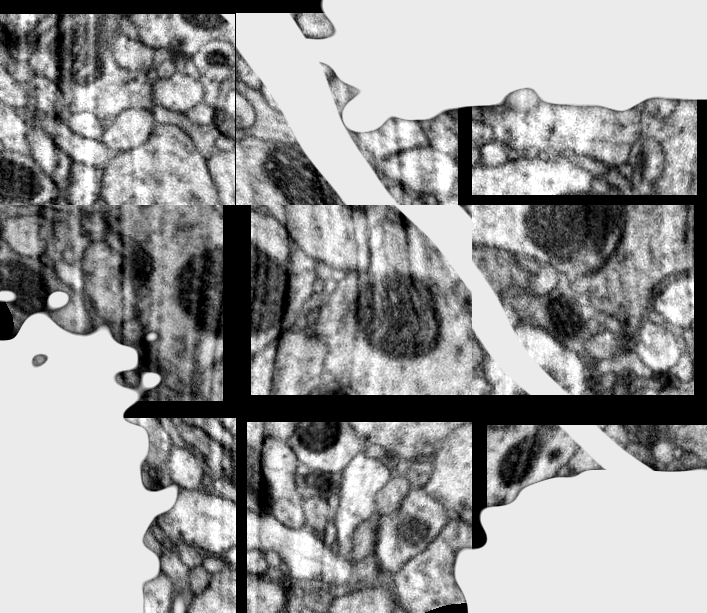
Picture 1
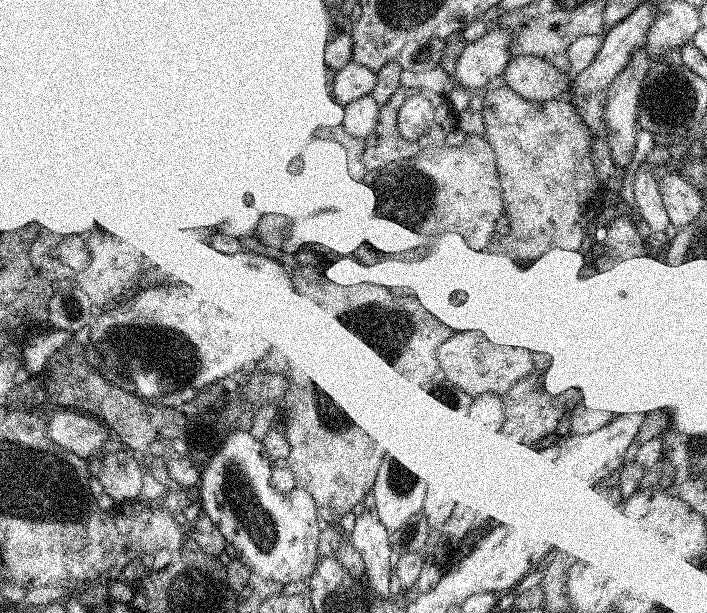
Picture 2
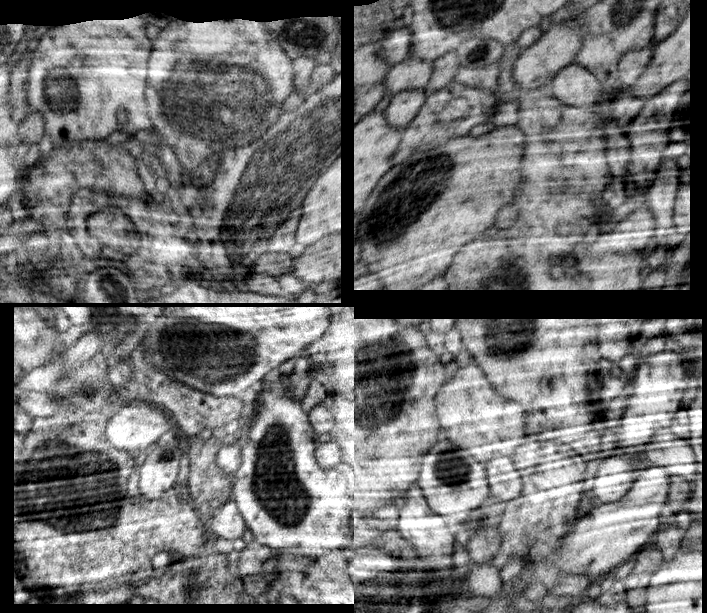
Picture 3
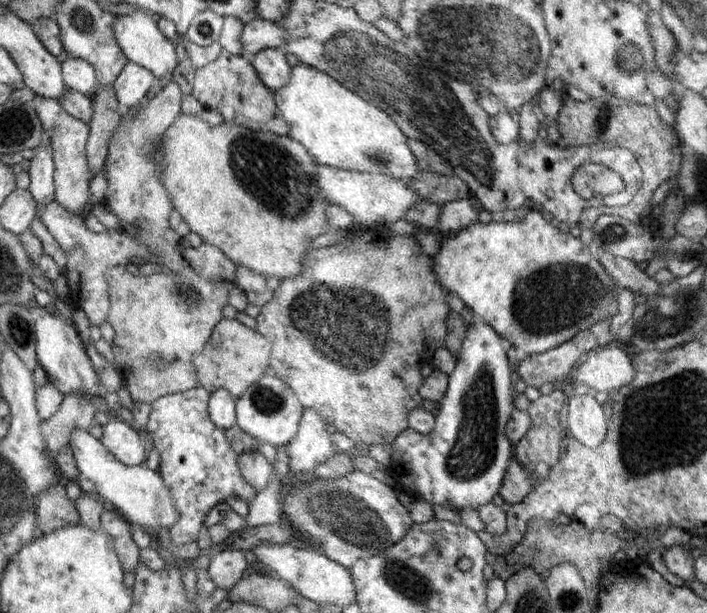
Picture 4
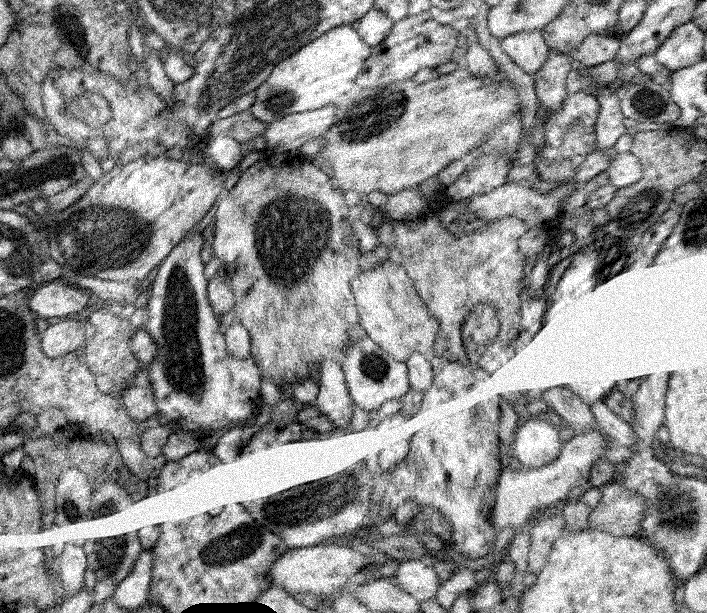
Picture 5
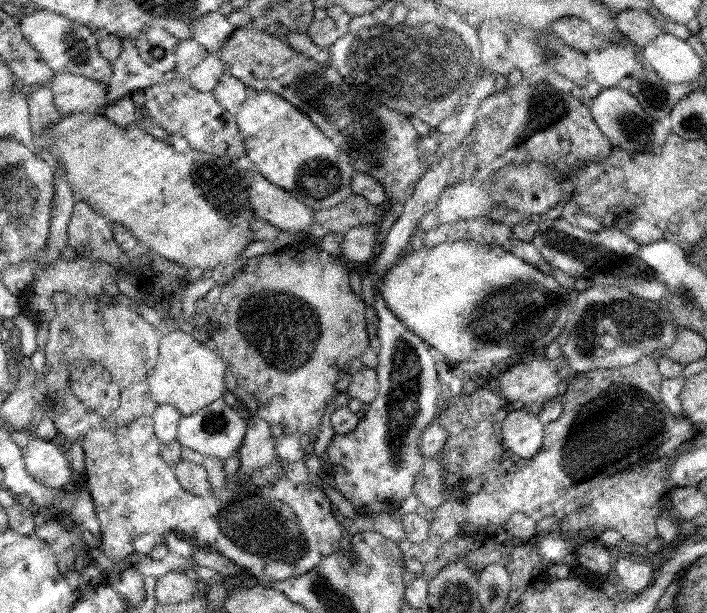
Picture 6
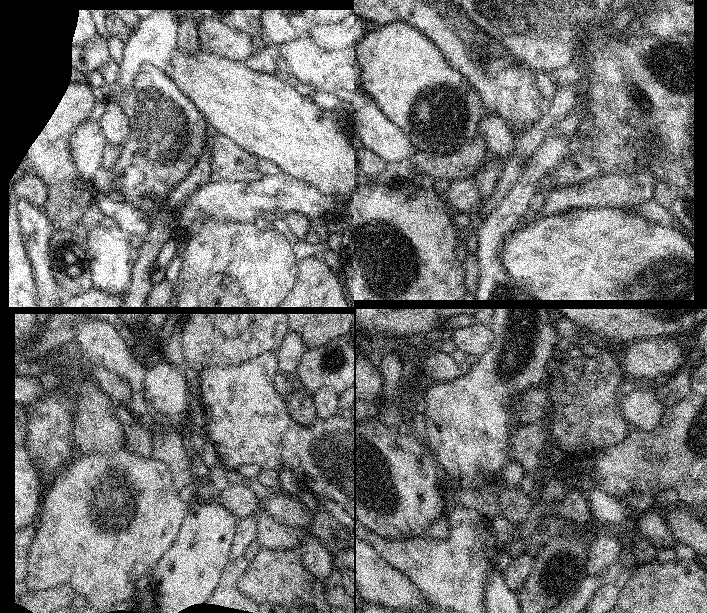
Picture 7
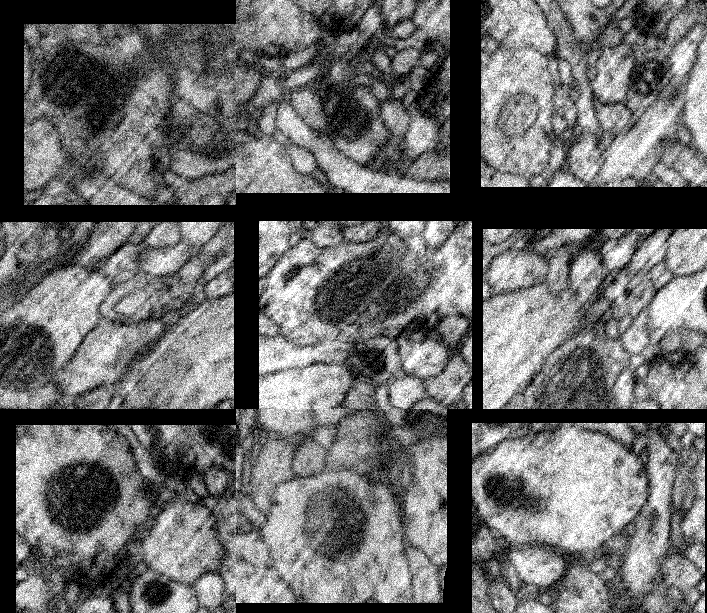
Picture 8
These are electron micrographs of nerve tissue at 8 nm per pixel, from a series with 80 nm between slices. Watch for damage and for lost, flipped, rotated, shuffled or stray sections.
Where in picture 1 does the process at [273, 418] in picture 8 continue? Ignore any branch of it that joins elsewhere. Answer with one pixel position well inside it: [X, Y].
[181, 466]

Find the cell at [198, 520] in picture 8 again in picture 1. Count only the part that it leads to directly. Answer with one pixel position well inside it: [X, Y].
[280, 379]

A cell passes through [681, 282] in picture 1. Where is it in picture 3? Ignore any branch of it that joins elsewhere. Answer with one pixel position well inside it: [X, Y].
[139, 428]

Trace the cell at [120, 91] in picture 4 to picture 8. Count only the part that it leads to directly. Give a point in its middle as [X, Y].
[511, 271]

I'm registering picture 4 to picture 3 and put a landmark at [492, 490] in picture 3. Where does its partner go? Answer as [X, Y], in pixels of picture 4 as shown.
[237, 423]

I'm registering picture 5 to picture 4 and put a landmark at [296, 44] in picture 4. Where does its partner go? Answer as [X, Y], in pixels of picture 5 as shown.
[348, 9]

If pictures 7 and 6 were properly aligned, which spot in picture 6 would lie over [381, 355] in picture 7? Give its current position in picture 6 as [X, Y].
[277, 414]

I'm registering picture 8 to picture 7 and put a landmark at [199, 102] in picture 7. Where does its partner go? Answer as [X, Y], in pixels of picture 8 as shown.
[538, 353]

